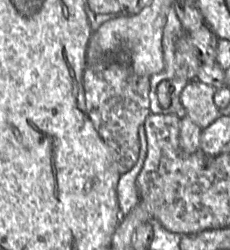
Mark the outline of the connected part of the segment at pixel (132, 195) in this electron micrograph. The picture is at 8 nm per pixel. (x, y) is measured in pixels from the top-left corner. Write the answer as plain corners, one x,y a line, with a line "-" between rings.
143,125
139,129
139,136
141,141
139,158
131,170
121,174
118,182
117,197
122,216
127,215
140,200
136,180
143,167
147,153
147,140

